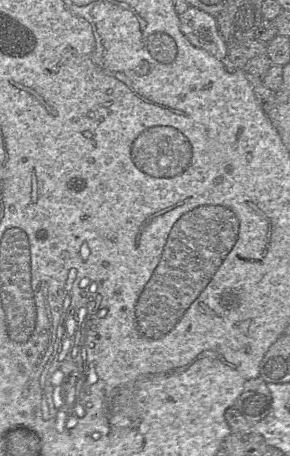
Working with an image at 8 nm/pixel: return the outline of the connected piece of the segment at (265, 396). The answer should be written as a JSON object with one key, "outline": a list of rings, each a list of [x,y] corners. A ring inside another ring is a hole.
{"outline":[[[260,377],[246,381],[234,407],[252,426],[262,421],[272,407],[267,383]]]}

